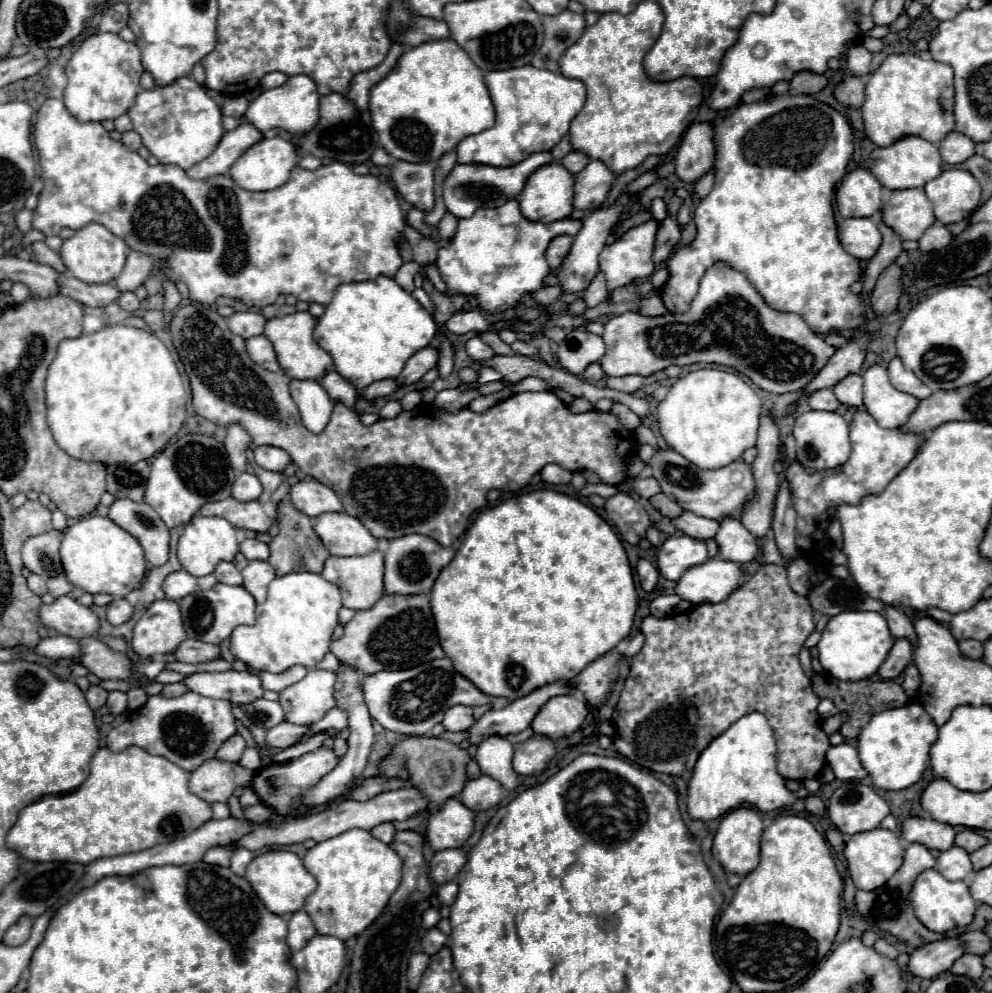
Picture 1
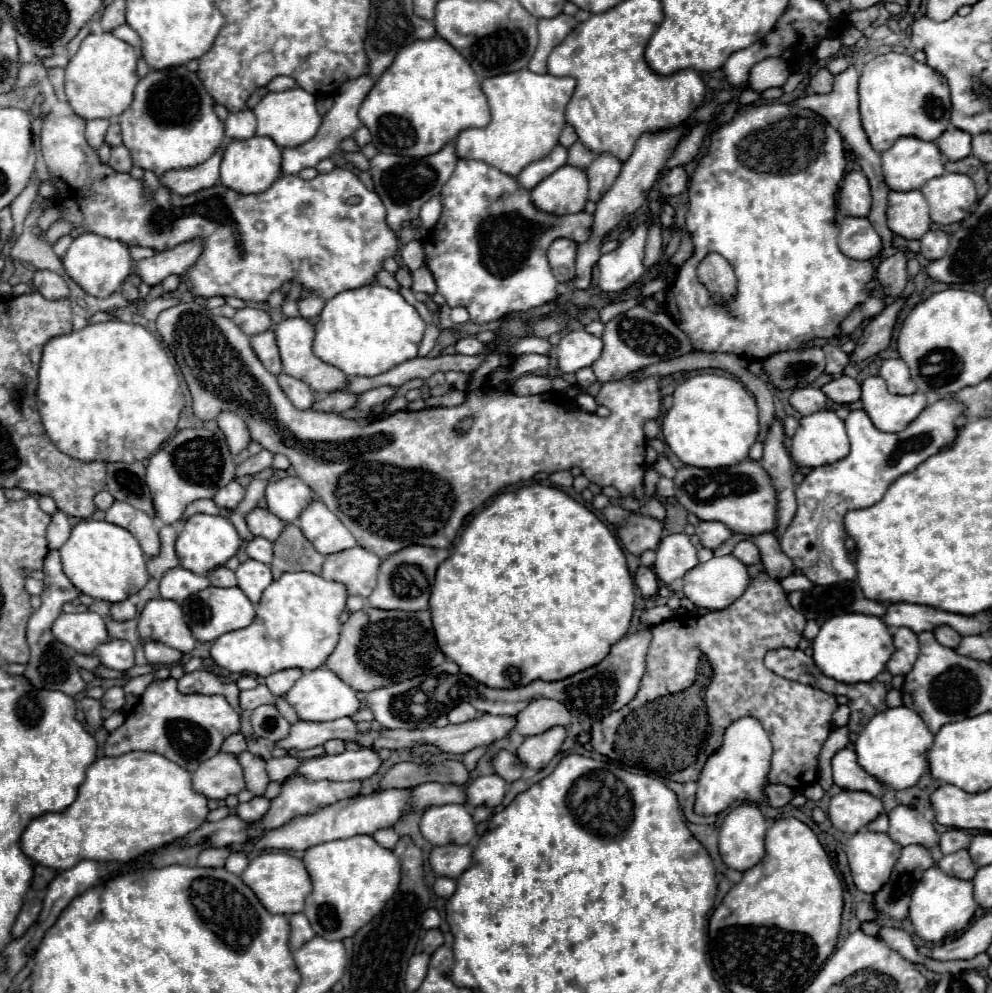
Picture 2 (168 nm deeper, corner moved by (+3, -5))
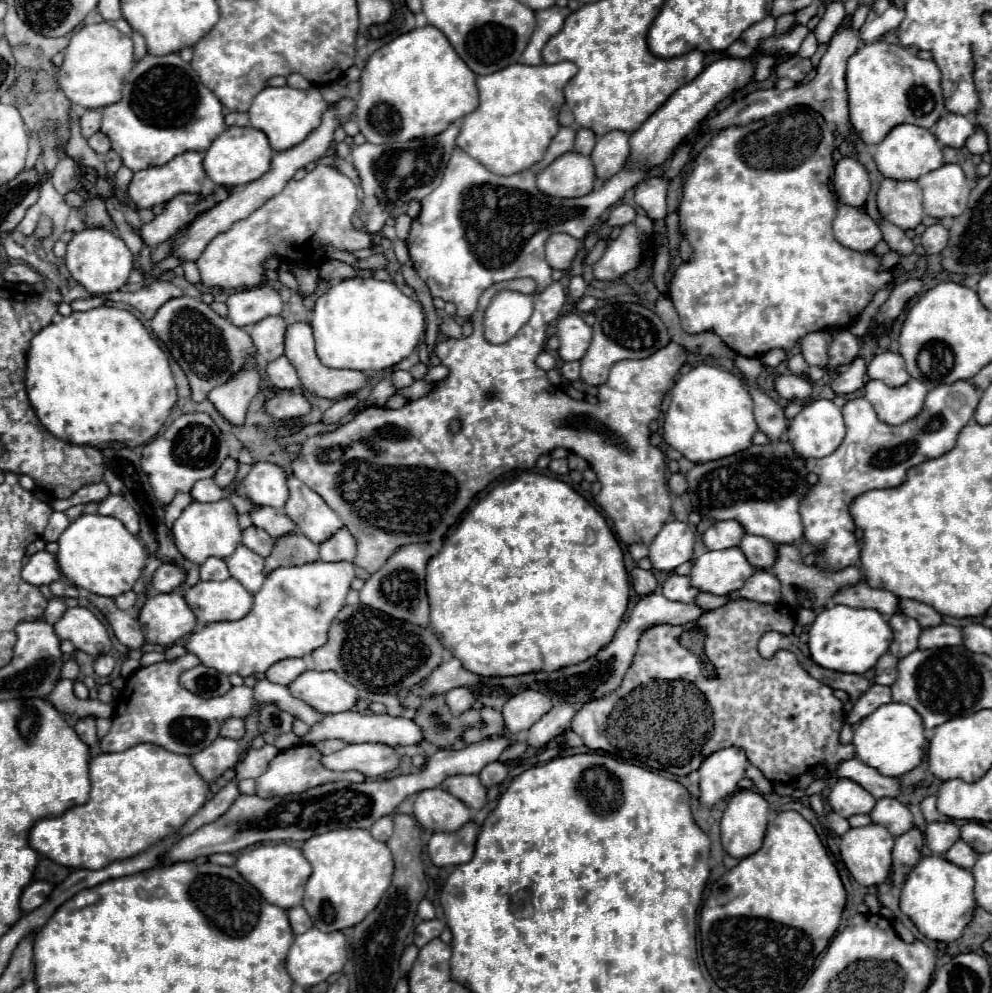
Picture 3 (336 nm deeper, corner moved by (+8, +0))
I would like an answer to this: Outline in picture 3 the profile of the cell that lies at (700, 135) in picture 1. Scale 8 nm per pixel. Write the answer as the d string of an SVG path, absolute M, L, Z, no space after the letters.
M647 177L635 187L635 203L655 219L665 219L667 215L667 191L669 181L665 177Z

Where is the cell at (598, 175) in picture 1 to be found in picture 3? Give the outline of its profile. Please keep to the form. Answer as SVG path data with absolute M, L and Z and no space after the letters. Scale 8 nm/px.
M611 131L599 137L591 153L597 179L601 181L611 179L617 171L621 171L627 157L629 157L629 133Z

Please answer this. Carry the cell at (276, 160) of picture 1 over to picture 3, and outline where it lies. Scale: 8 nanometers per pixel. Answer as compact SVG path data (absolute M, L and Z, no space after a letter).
M227 127L207 149L205 159L203 159L203 169L207 177L225 187L235 187L235 185L245 185L255 179L259 179L271 163L273 149L269 147L269 139L265 139L263 131L257 131L253 127Z

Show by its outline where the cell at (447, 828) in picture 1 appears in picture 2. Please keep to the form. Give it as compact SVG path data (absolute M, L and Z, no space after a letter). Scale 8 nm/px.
M444 804L424 810L420 820L420 832L434 846L468 844L476 834L476 824L466 806Z

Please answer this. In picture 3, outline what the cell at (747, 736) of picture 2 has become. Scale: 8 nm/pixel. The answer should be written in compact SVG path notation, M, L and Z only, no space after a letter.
M727 747L709 755L699 767L699 803L703 807L713 807L723 801L737 789L737 783L745 777L747 767L749 761L741 747Z

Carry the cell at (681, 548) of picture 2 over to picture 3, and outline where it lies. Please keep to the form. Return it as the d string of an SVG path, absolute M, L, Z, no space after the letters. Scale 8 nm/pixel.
M671 521L665 523L649 545L649 559L653 569L673 573L681 563L691 561L693 557L695 533L689 523Z

